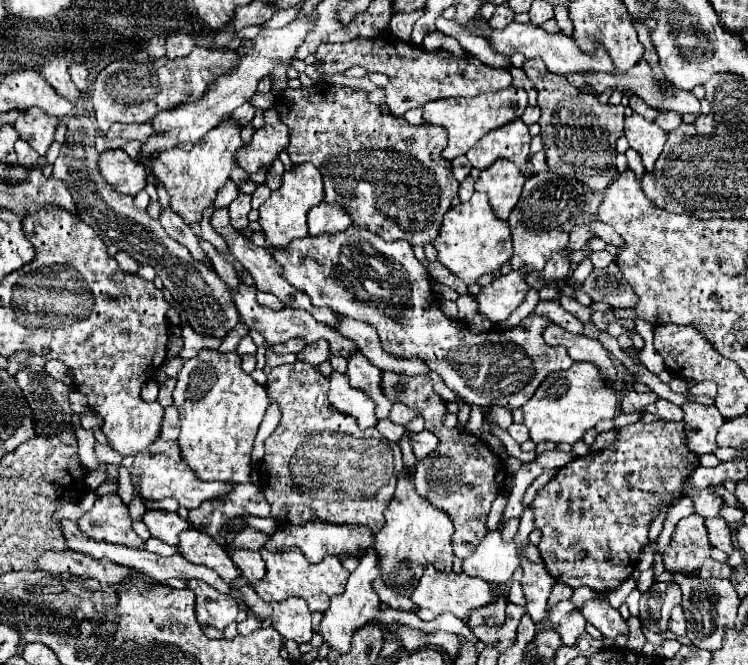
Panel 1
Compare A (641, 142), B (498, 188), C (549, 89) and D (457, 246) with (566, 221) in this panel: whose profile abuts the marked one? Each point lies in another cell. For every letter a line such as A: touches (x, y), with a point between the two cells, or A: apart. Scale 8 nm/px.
A: apart
B: touches (519, 198)
C: touches (575, 179)
D: touches (511, 239)

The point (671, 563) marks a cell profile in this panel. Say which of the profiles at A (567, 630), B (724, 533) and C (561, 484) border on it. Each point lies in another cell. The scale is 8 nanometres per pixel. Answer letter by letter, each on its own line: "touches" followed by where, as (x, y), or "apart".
A: apart
B: touches (708, 534)
C: touches (700, 515)

